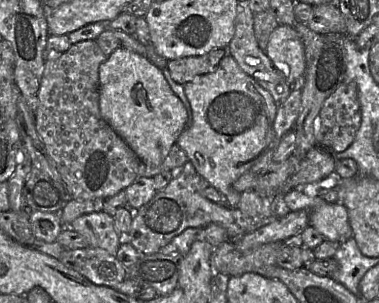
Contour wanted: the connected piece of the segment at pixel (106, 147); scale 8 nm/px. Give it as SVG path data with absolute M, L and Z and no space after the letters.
M85 40L72 44L59 57L44 61L35 111L35 127L71 199L107 199L124 190L137 178L152 178L162 171L183 167L188 162L186 153L174 143L159 166L146 165L102 118L99 110L99 66L106 58L95 40Z

